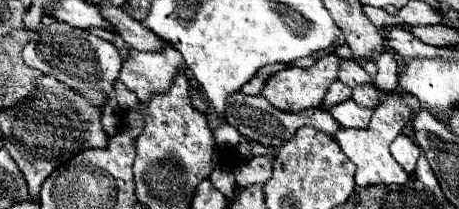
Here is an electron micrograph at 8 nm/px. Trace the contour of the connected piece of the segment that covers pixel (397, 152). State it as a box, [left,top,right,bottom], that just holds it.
[391,134,419,174]

